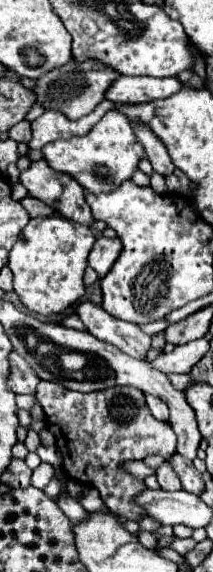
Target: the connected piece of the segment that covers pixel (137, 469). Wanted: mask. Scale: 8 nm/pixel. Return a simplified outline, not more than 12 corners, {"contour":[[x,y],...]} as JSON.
{"contour":[[129,460],[121,468],[143,480],[153,474],[143,461]]}

